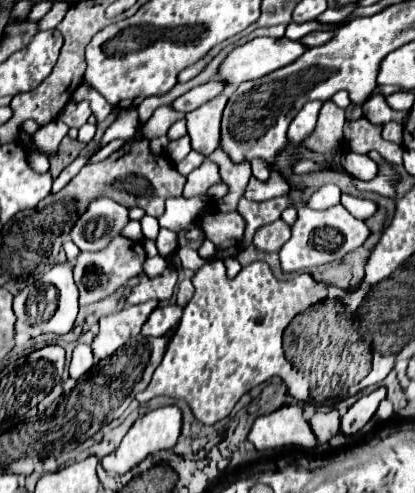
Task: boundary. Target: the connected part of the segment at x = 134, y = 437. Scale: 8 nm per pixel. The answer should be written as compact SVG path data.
M175 404L161 406L161 408L157 408L157 410L151 410L151 412L143 414L141 418L137 418L137 420L133 422L133 426L131 426L129 432L125 434L121 446L119 446L113 454L109 454L109 456L105 456L105 458L101 460L103 468L105 468L105 470L115 470L115 472L119 472L119 474L125 474L125 472L129 472L133 466L137 466L145 456L149 456L151 452L173 448L175 442L177 442L177 438L179 438L179 434L181 434L181 418L183 418L183 416L181 416L181 410L179 410Z

